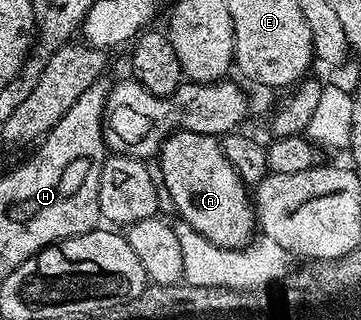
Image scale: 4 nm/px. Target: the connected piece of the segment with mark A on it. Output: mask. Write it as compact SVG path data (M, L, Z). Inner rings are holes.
M186 130L170 134L169 139L161 145L160 162L159 178L163 183L164 193L165 190L169 193L169 198L173 201L174 208L177 209L176 217L180 221L195 228L195 232L199 232L199 236L211 240L211 244L215 244L219 248L244 250L254 241L253 230L255 234L258 229L254 199L251 197L250 191L249 194L245 191L248 190L246 183L242 182L239 172L235 172L231 160L227 160L220 141L214 135L187 132Z

